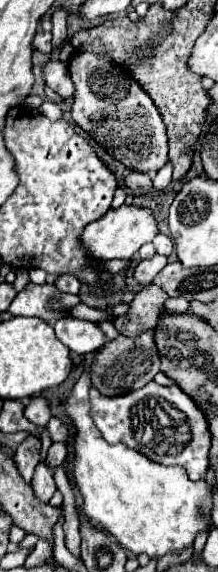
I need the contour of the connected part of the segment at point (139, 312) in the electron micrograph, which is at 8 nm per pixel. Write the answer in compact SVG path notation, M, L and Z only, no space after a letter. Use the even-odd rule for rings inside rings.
M145 286L141 292L135 294L133 302L129 304L129 312L115 320L117 330L123 336L135 338L155 326L159 320L159 312L169 296L159 286Z

